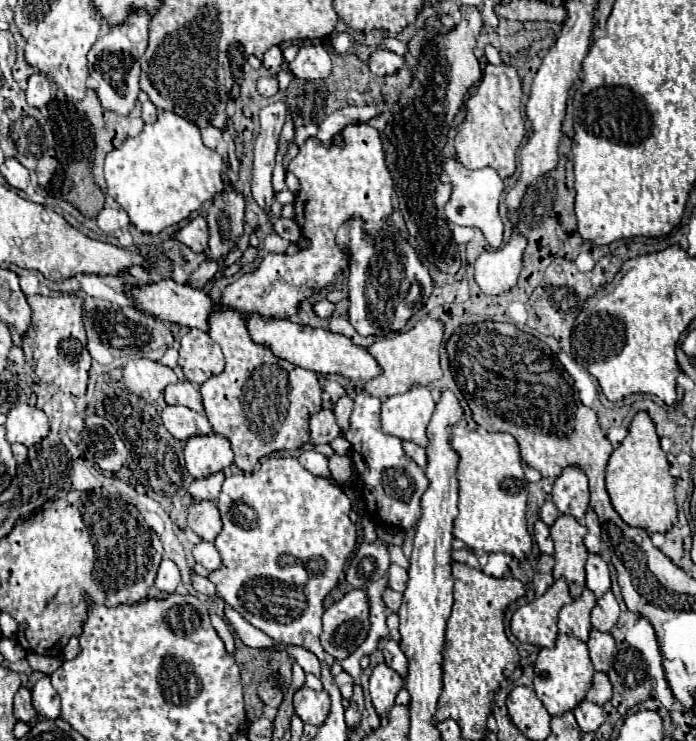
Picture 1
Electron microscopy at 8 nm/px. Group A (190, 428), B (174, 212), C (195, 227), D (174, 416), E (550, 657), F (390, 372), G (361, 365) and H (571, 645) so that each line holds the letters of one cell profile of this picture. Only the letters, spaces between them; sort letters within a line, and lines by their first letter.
A D
B
C
E H
F
G

